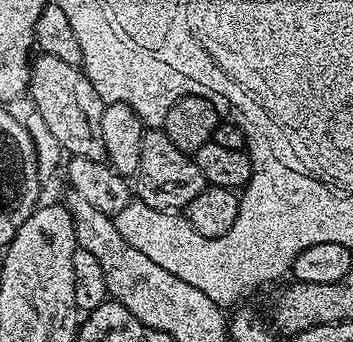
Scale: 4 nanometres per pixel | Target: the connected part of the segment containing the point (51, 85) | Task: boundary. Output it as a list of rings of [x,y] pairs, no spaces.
[[[43,53],[37,54],[31,60],[31,65],[27,94],[32,95],[32,103],[45,129],[68,150],[69,156],[99,156],[102,151],[100,122],[105,104],[98,97],[91,79],[80,67],[66,65],[66,61],[58,61],[58,57]]]

